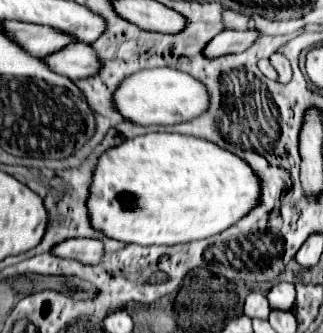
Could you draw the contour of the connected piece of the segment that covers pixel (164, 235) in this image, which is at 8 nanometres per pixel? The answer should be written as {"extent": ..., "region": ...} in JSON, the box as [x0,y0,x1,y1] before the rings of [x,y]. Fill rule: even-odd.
{"extent":[86,134,260,246],"region":[[[144,134],[102,152],[92,172],[86,208],[92,228],[112,240],[142,246],[172,246],[200,240],[202,236],[214,236],[232,226],[240,220],[240,216],[246,216],[256,206],[260,194],[258,186],[256,174],[248,168],[248,164],[244,164],[238,156],[224,152],[224,148],[208,144],[208,140],[184,134]]]}

